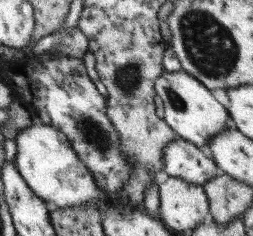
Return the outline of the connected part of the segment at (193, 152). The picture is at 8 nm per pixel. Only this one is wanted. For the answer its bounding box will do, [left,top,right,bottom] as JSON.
[161,137,220,186]

